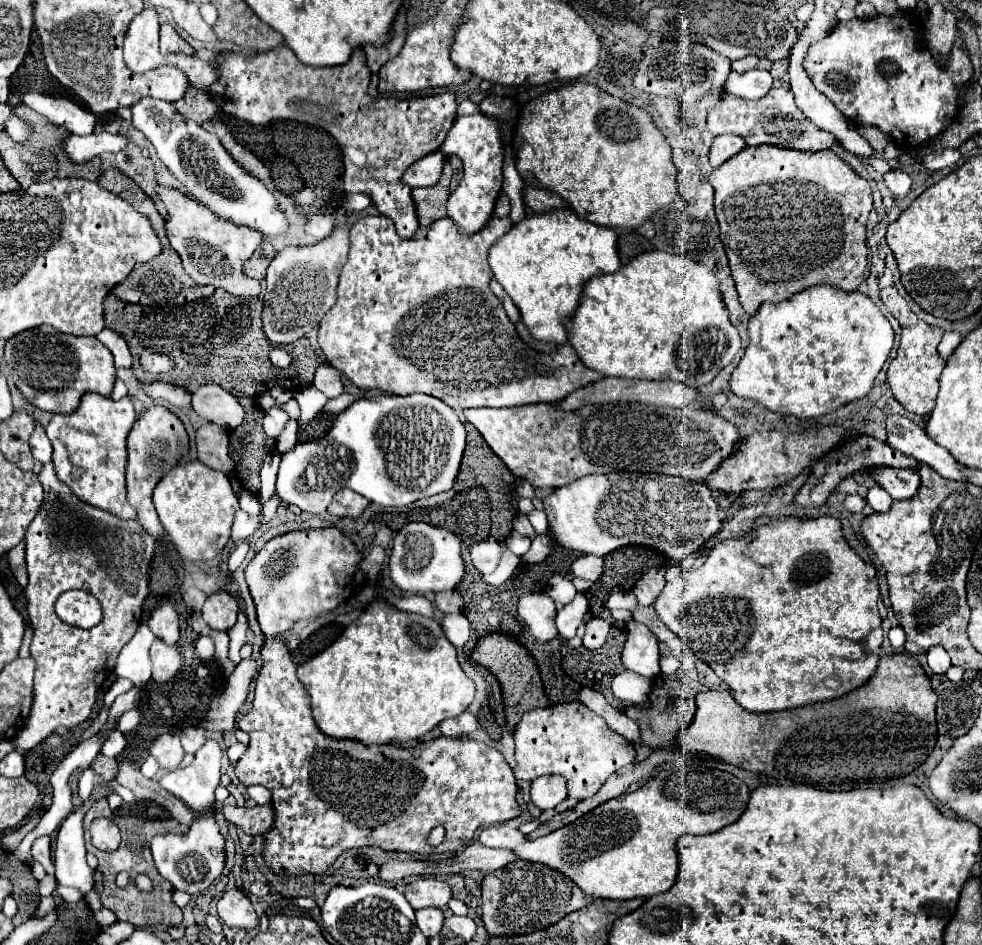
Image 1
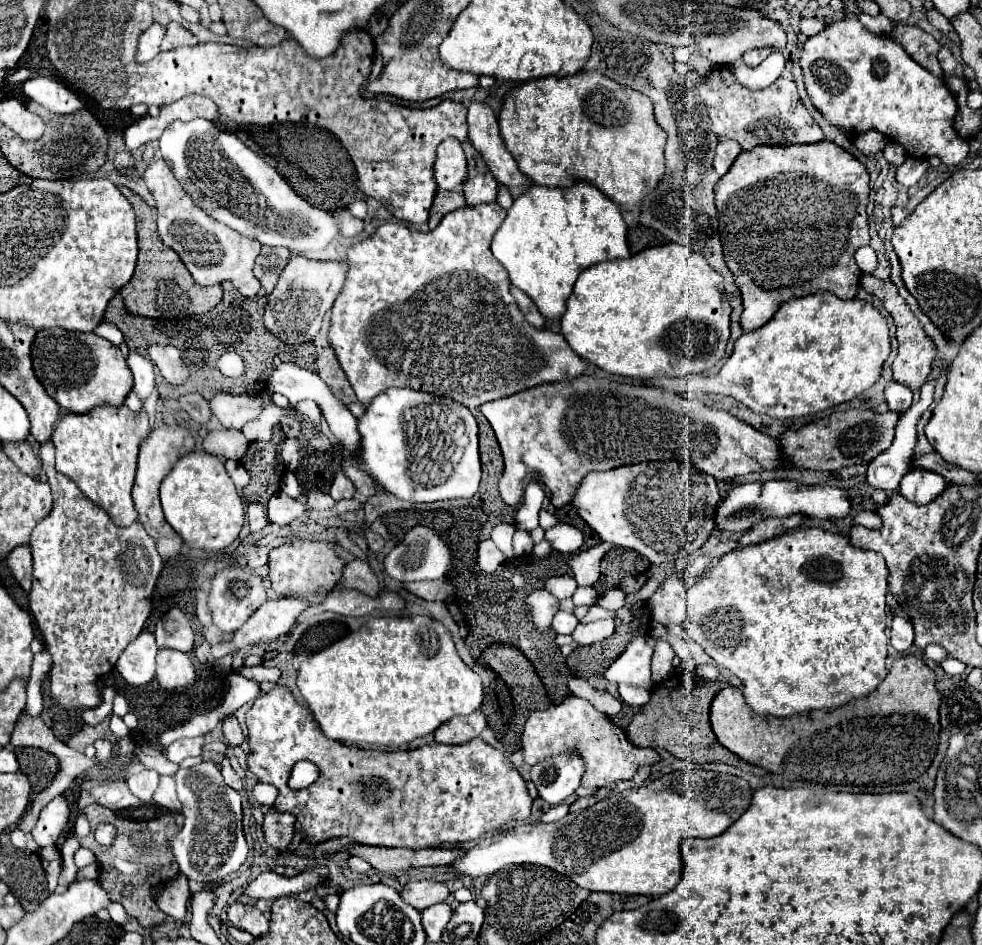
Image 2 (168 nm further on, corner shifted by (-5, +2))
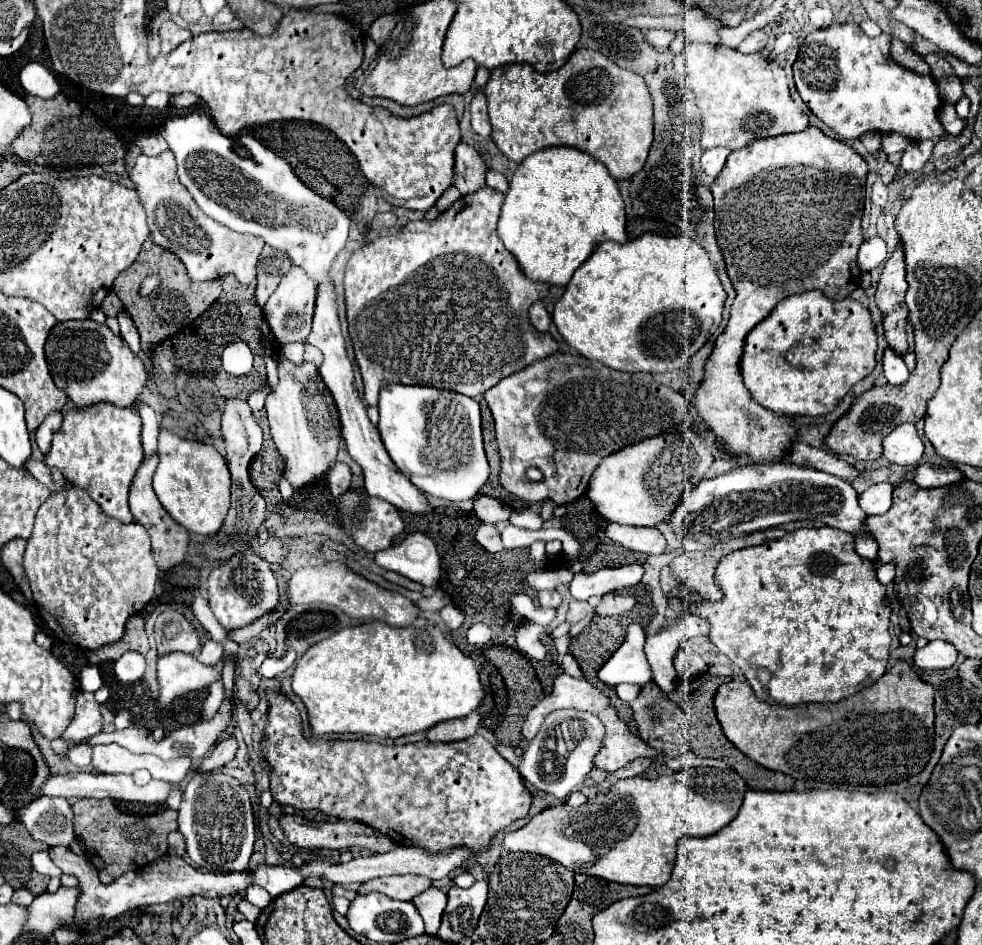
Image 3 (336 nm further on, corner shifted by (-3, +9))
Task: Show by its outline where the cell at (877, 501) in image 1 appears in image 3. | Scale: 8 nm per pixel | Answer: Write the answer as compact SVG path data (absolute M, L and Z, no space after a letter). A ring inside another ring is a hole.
M903 423L883 441L883 457L897 465L919 465L923 455L923 441L917 435L915 425Z

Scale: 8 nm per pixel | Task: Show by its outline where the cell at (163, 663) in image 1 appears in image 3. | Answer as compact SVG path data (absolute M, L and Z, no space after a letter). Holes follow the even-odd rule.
M167 653L159 657L157 679L161 685L159 707L169 707L177 697L187 695L189 691L205 689L211 683L221 679L221 665L207 667L201 665L195 655L187 653Z

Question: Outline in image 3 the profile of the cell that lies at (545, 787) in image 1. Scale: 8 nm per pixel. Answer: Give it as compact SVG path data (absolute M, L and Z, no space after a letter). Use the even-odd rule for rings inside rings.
M557 709L545 717L539 733L521 753L517 771L523 779L529 779L541 791L551 793L559 801L567 801L567 797L583 785L589 771L593 769L593 759L601 749L603 735L605 727L597 715L577 709Z

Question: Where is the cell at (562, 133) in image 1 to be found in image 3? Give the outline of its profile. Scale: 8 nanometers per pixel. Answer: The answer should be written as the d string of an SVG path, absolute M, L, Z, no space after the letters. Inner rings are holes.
M575 49L567 63L551 73L539 73L531 65L501 65L491 71L491 79L483 91L491 119L491 139L499 151L515 163L521 163L521 159L539 149L567 145L593 155L609 169L615 179L629 179L645 165L649 147L653 143L651 93L641 75L621 69L599 51Z

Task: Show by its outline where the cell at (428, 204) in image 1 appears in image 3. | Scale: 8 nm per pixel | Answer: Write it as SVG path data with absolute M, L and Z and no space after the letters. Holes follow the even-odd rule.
M451 187L451 189L447 189L447 191L441 195L441 199L439 199L435 205L437 205L439 211L445 211L445 209L447 209L449 205L453 205L459 197L461 197L461 193L459 193L455 187Z

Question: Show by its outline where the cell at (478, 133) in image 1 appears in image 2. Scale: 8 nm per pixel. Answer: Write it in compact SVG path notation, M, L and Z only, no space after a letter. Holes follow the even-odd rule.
M487 168L483 174L477 174L475 178L467 180L463 184L467 206L479 206L479 204L495 202L497 188L499 188L499 184L495 182L495 176Z

